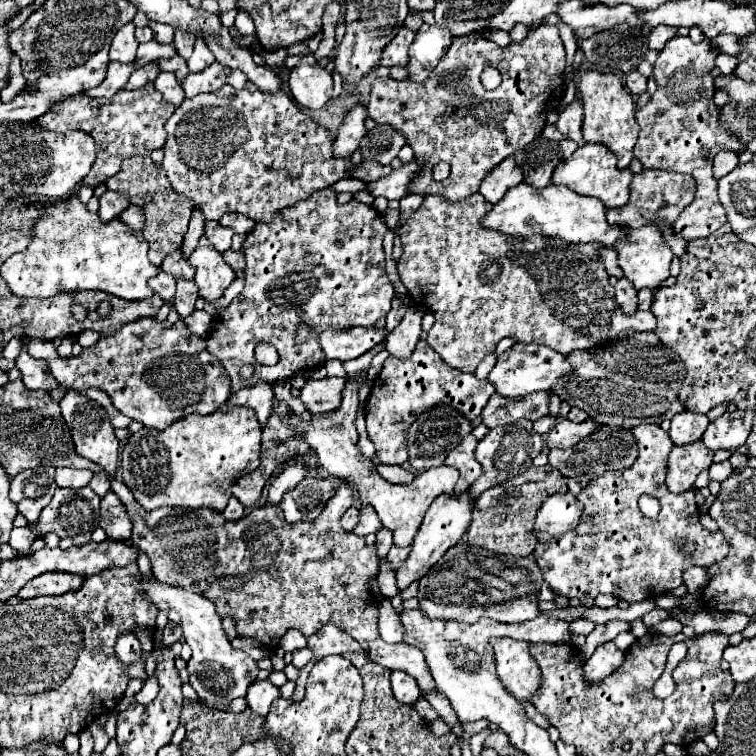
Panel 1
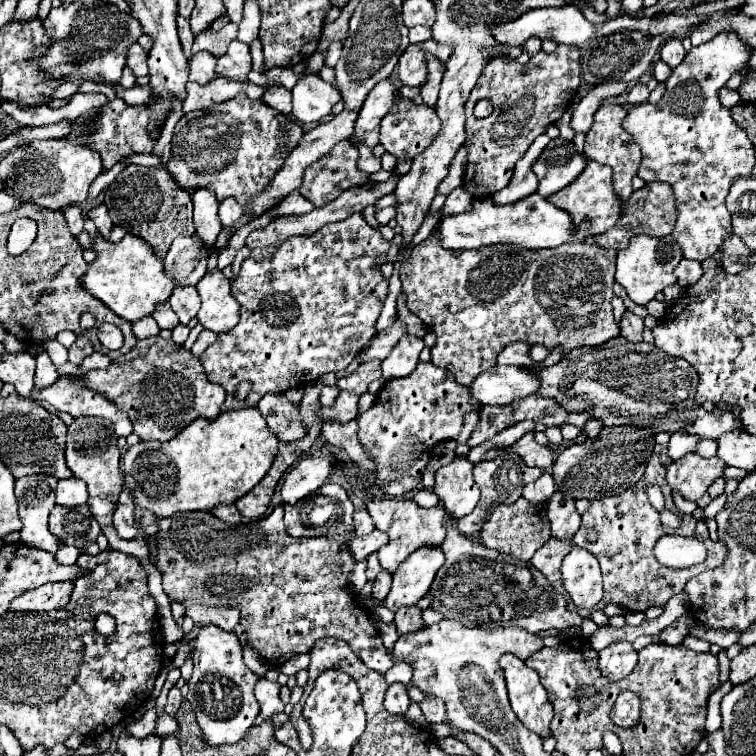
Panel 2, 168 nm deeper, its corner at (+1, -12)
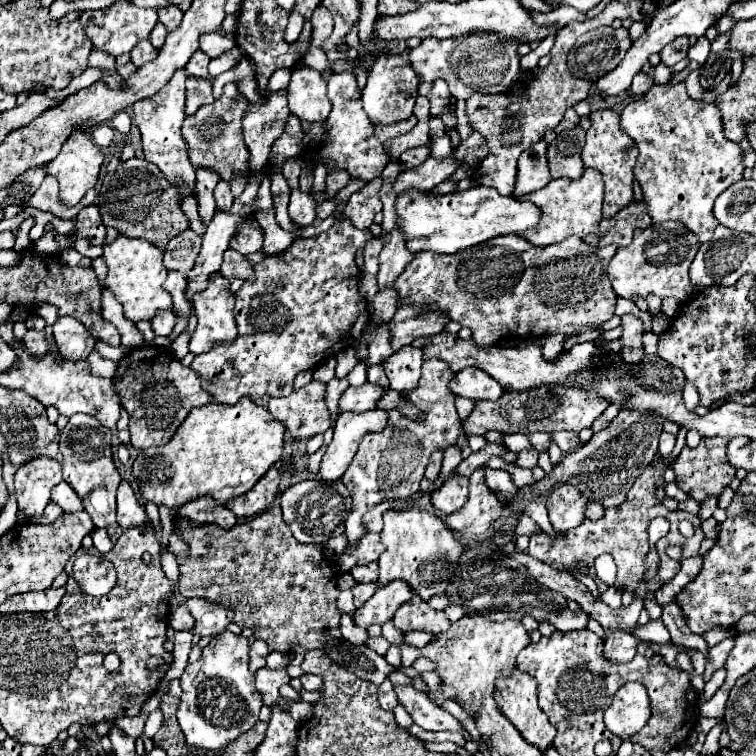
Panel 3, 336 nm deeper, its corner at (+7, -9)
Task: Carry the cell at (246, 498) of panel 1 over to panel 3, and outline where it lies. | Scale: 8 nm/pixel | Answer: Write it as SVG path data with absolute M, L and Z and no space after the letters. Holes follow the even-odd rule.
M272 467L246 495L242 495L240 499L228 501L226 507L234 511L236 517L254 517L270 507L270 503L276 497L278 483L280 483L280 471Z

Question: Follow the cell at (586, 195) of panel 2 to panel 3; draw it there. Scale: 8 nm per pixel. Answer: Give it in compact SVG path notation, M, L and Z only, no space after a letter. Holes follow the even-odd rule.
M584 169L584 175L580 179L552 179L548 185L544 185L538 191L532 191L520 199L532 201L542 209L542 219L536 229L524 233L522 237L530 241L532 245L546 247L552 243L560 243L568 235L586 237L590 233L600 233L600 219L602 219L602 195L604 195L604 181L596 169Z

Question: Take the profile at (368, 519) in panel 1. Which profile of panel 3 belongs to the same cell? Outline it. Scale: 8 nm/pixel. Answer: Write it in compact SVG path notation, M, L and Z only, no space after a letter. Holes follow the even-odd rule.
M366 533L366 537L362 537L360 543L346 545L344 555L352 553L352 555L356 555L358 565L368 565L372 561L378 561L382 551L384 551L384 545L380 541L380 535L378 533Z

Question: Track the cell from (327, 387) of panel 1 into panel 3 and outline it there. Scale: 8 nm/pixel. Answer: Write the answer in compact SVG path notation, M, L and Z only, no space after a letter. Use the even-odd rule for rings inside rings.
M364 383L360 387L348 387L340 397L340 411L364 413L368 409L376 409L376 401L384 395L384 389Z

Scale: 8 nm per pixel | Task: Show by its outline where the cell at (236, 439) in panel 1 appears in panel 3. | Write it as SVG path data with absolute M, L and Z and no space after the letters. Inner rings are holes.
M242 397L236 405L222 405L222 403L208 403L184 419L184 425L176 429L172 441L162 447L148 447L138 451L132 459L132 475L134 485L138 489L140 499L152 501L156 505L166 505L172 511L178 511L182 505L192 501L194 497L210 495L216 503L226 505L228 501L248 493L256 481L282 457L282 441L284 441L284 427L276 421L266 407L256 405L250 397Z

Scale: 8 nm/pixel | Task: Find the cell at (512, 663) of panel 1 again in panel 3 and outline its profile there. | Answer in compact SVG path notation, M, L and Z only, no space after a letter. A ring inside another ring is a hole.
M514 669L508 677L498 677L496 679L496 703L498 703L498 709L510 719L510 723L522 733L522 737L536 745L538 749L546 749L550 745L550 741L554 739L556 735L556 729L550 725L548 717L544 715L544 711L538 707L538 699L536 699L536 681L520 671L520 669Z

